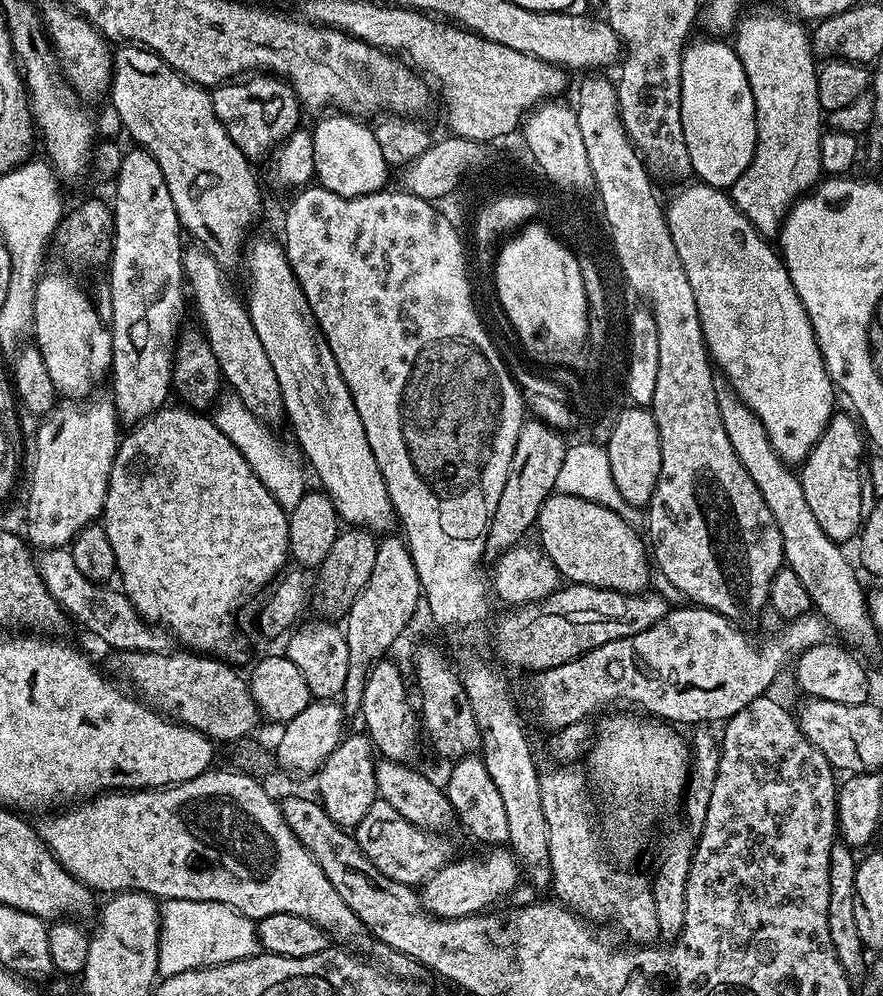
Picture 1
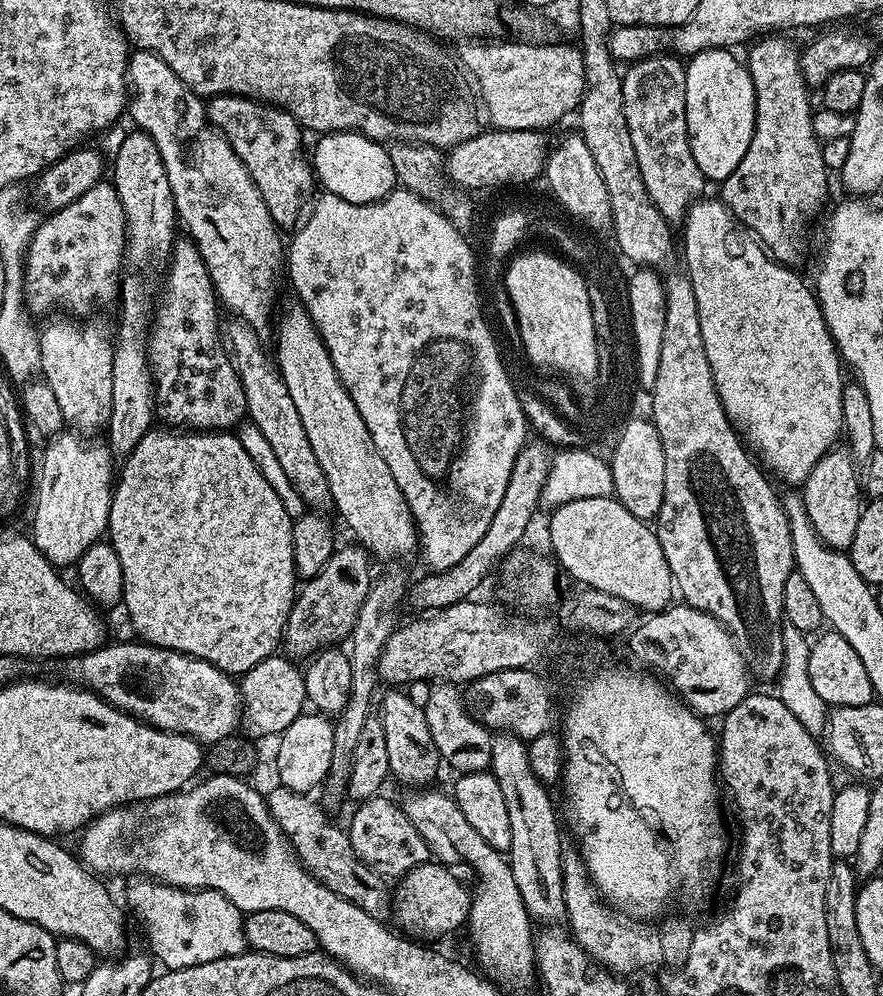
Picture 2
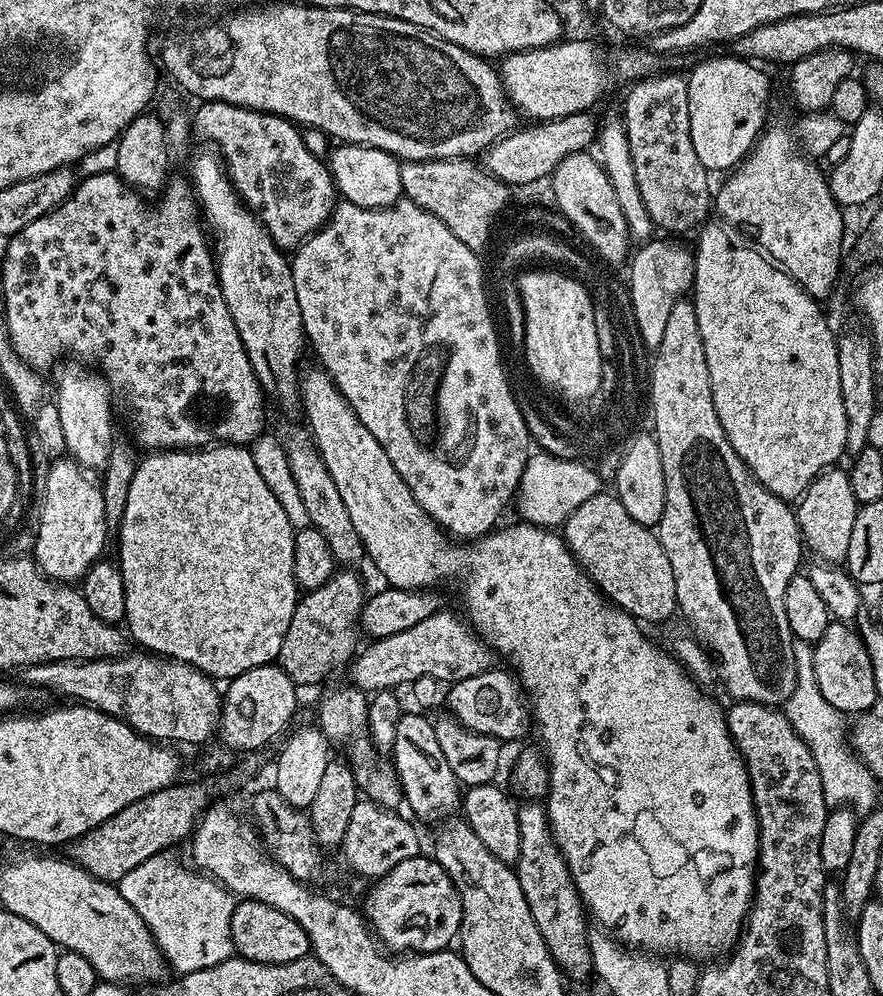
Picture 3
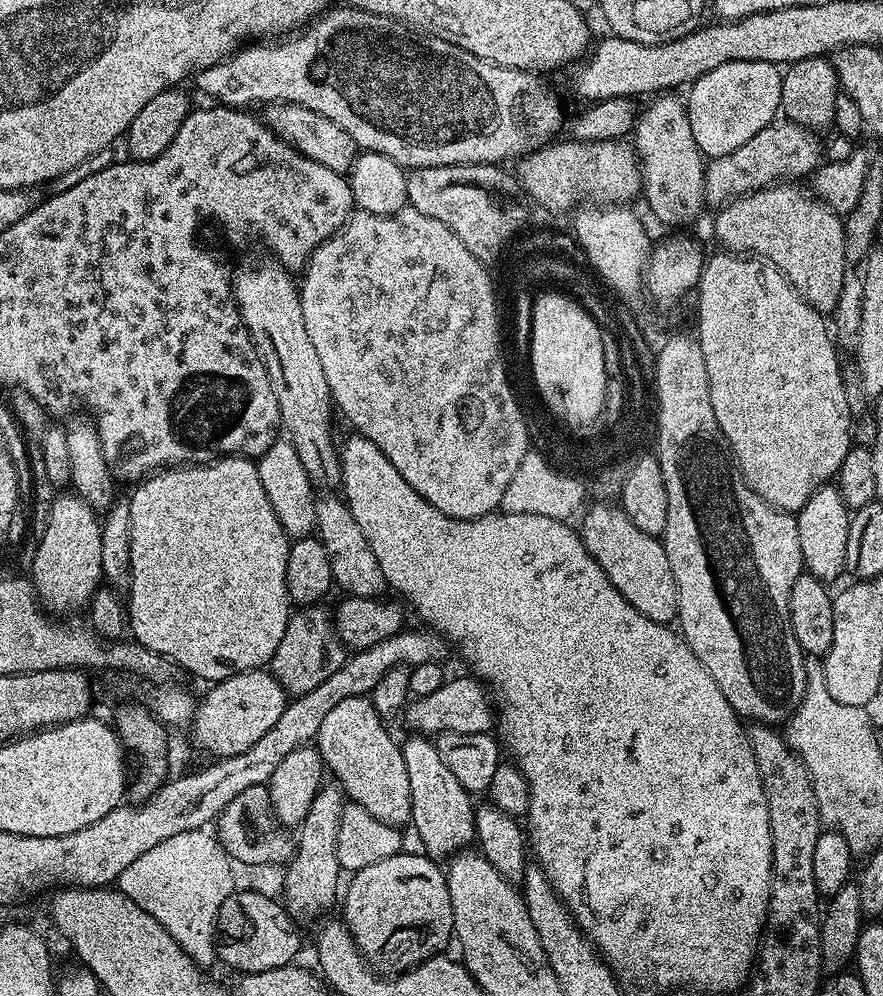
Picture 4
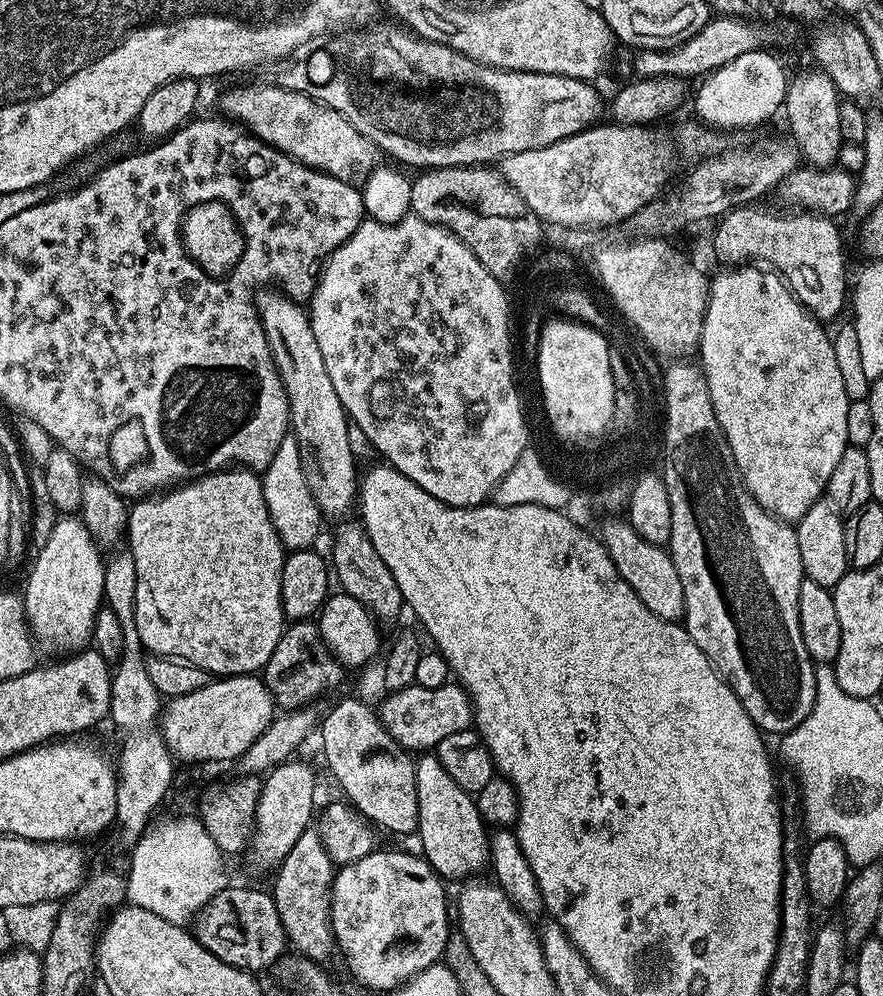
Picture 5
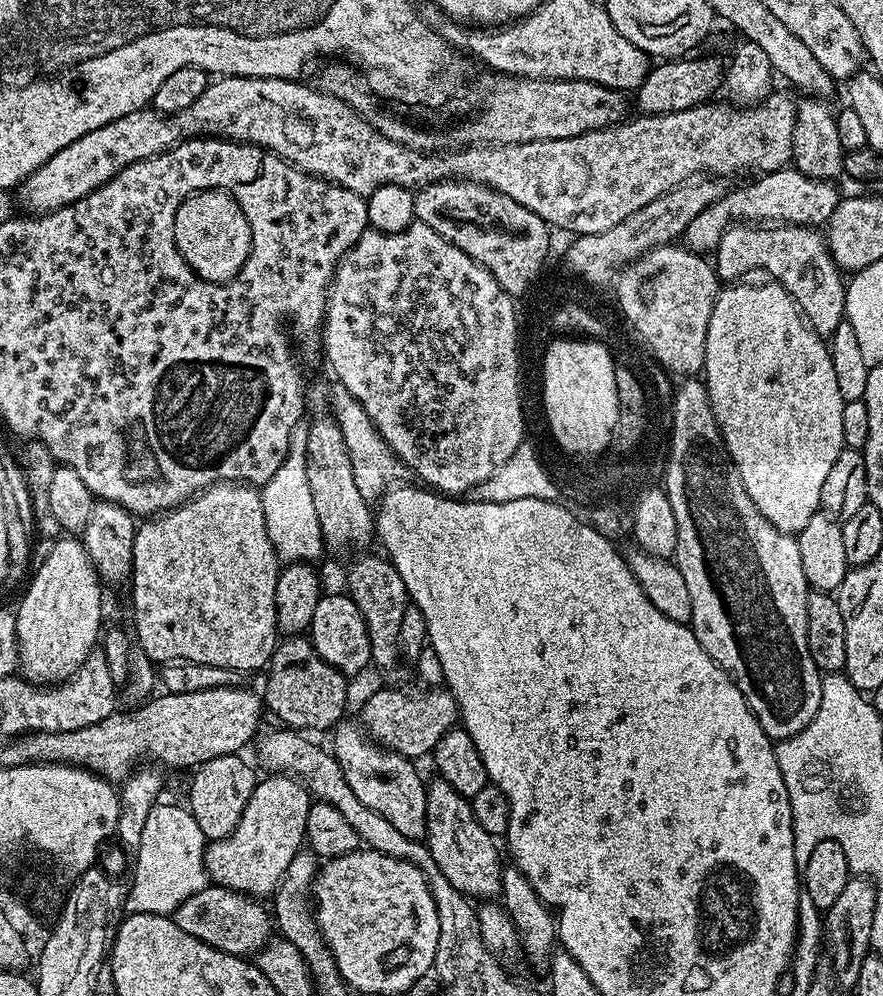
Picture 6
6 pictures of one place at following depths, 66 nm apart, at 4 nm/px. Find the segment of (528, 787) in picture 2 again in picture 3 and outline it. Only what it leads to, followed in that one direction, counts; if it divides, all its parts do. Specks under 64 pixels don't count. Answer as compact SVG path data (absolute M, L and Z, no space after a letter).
M540 802L521 803L517 818L521 841L514 867L522 894L526 894L526 906L530 906L530 918L534 918L534 926L538 926L538 934L542 934L542 942L546 942L557 968L576 980L591 977L592 955L588 945L590 920L580 895L572 885L572 875L568 873L564 855L552 837L545 805Z

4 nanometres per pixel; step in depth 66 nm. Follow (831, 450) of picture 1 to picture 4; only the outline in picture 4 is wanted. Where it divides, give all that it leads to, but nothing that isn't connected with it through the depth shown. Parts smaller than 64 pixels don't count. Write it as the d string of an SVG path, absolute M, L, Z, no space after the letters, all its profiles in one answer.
M829 482L814 493L795 513L798 526L798 546L802 550L804 568L814 578L833 582L846 572L846 534L850 534L850 509L836 489L835 483Z

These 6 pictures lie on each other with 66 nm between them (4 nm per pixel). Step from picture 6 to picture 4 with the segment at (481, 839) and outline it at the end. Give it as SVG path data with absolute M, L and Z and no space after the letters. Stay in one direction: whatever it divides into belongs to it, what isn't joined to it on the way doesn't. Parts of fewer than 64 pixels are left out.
M412 734L409 735L408 741L403 741L400 744L400 749L402 750L402 758L406 762L406 774L410 778L410 806L412 807L412 819L410 821L411 827L416 827L416 836L418 839L424 843L423 851L427 853L431 859L437 862L444 862L447 861L449 858L456 855L457 852L463 852L465 849L469 847L476 839L476 832L475 832L475 812L476 808L474 807L474 803L472 804L473 797L470 795L467 790L462 788L461 783L458 782L457 778L454 778L454 775L451 774L450 769L446 766L446 763L442 762L442 757L438 754L438 750L436 749L435 743L429 737L423 734Z

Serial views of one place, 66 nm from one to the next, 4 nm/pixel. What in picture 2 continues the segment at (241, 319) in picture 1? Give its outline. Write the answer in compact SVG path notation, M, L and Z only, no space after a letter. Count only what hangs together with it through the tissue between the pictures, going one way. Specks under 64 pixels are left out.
M239 318L229 321L222 336L234 370L242 382L242 390L246 394L247 419L255 428L262 430L266 442L270 442L270 450L274 450L282 470L286 470L286 478L290 478L304 505L312 510L331 509L333 502L326 474L322 474L322 466L318 466L318 458L314 458L314 450L310 446L310 440L306 438L306 430L302 427L302 418L298 418L298 409L290 398L290 390L286 390L286 382L280 377L269 353L267 356L260 346L260 340L256 337L259 336L257 329L251 328Z

